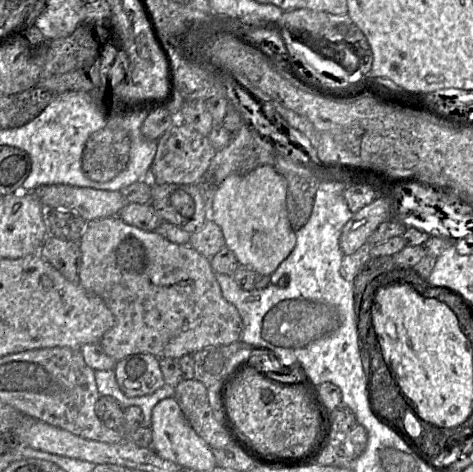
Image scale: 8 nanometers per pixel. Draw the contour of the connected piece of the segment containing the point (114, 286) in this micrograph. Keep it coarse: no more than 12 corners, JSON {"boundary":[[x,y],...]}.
{"boundary":[[117,216],[89,221],[79,284],[116,361],[241,339],[210,259]]}

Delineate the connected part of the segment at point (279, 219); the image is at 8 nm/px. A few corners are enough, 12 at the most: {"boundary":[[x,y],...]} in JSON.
{"boundary":[[229,175],[208,219],[240,265],[271,276],[295,248],[286,179]]}

